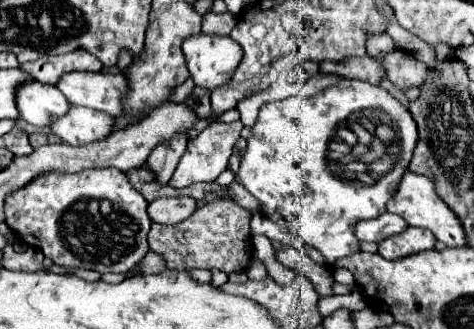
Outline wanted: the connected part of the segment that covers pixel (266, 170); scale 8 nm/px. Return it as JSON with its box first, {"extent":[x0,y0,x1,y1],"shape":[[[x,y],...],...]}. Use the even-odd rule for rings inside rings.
{"extent":[235,79,417,265],"shape":[[[341,79],[339,83],[333,83],[331,87],[321,91],[319,95],[289,97],[261,107],[257,123],[253,125],[251,135],[247,139],[239,171],[235,173],[235,181],[243,185],[253,197],[259,199],[261,213],[265,217],[269,217],[283,229],[299,235],[307,245],[315,247],[325,257],[327,265],[333,265],[337,259],[359,251],[355,223],[363,219],[375,219],[387,211],[385,209],[387,201],[391,199],[391,195],[395,195],[401,177],[409,167],[415,145],[417,145],[417,123],[413,121],[411,113],[387,89],[363,81]],[[367,109],[371,109],[373,113],[381,111],[381,119],[389,121],[389,125],[397,131],[397,151],[387,153],[385,157],[373,161],[371,165],[349,165],[357,157],[353,155],[353,147],[341,141],[337,129],[349,115]]]}

